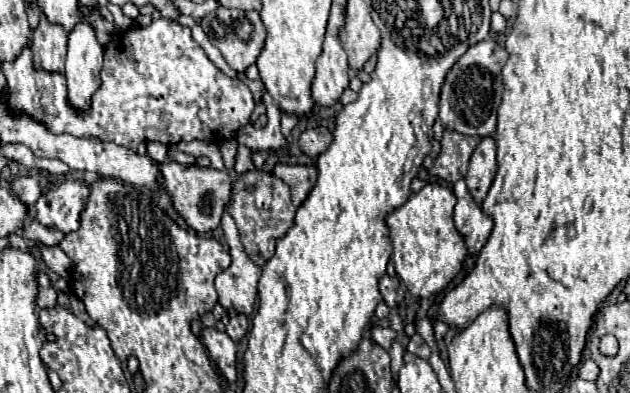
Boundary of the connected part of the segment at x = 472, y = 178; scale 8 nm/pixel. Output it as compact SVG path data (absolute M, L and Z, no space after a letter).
M483 138L479 146L475 148L471 162L469 162L469 172L465 176L469 194L477 204L483 202L485 194L489 192L489 186L495 178L497 170L497 160L495 160L495 140L493 138Z

